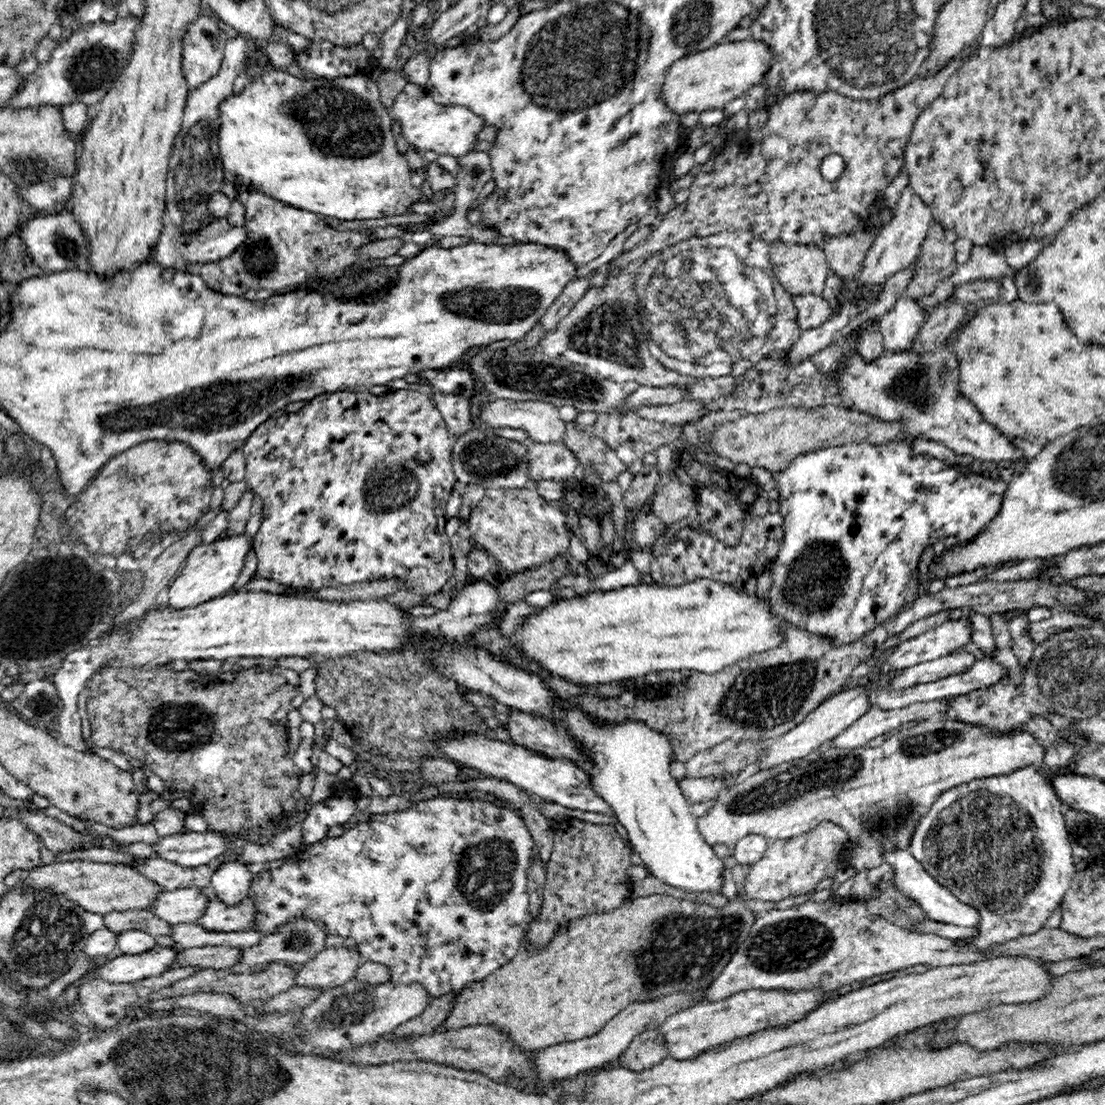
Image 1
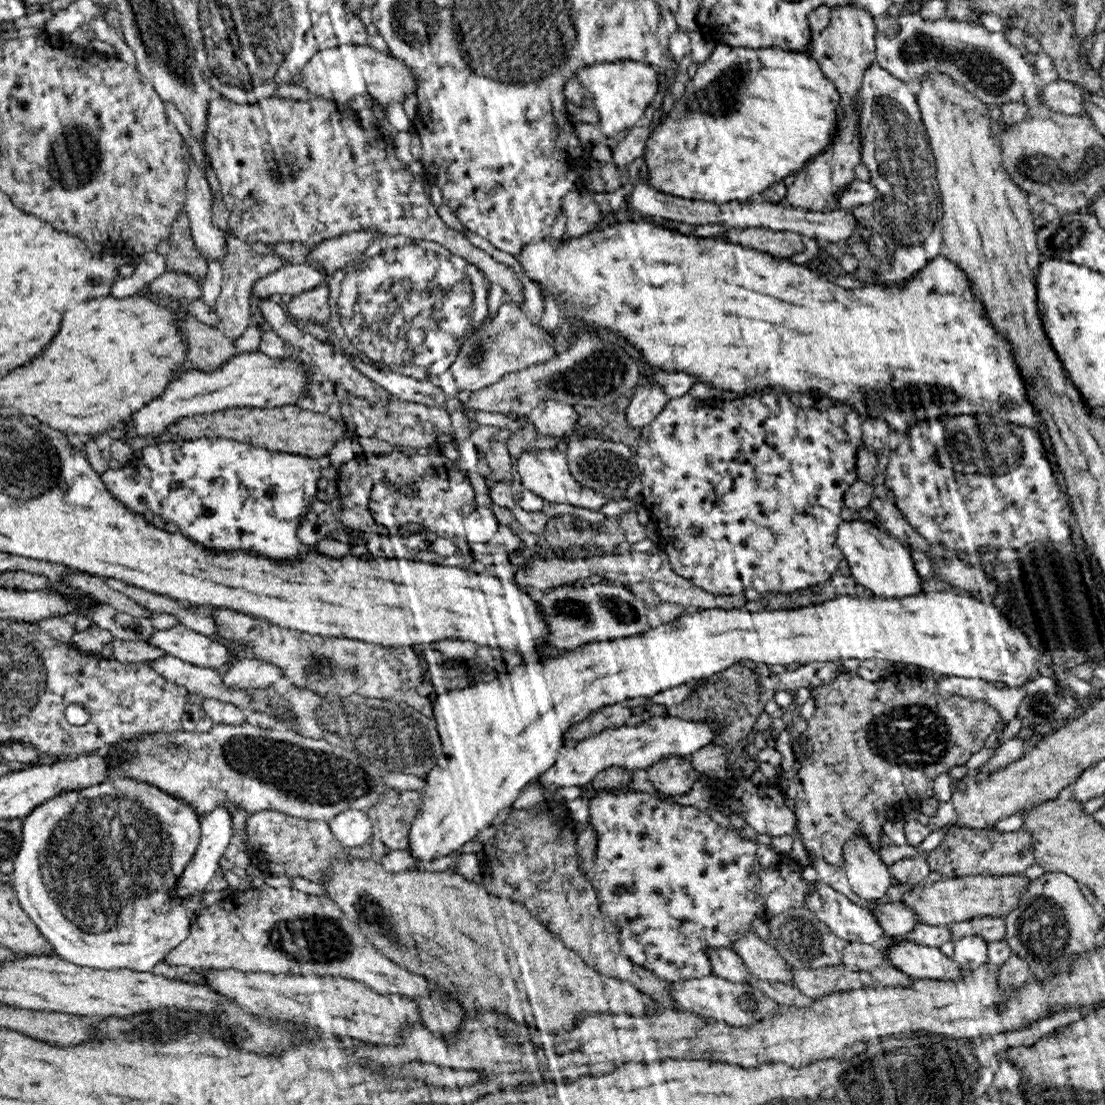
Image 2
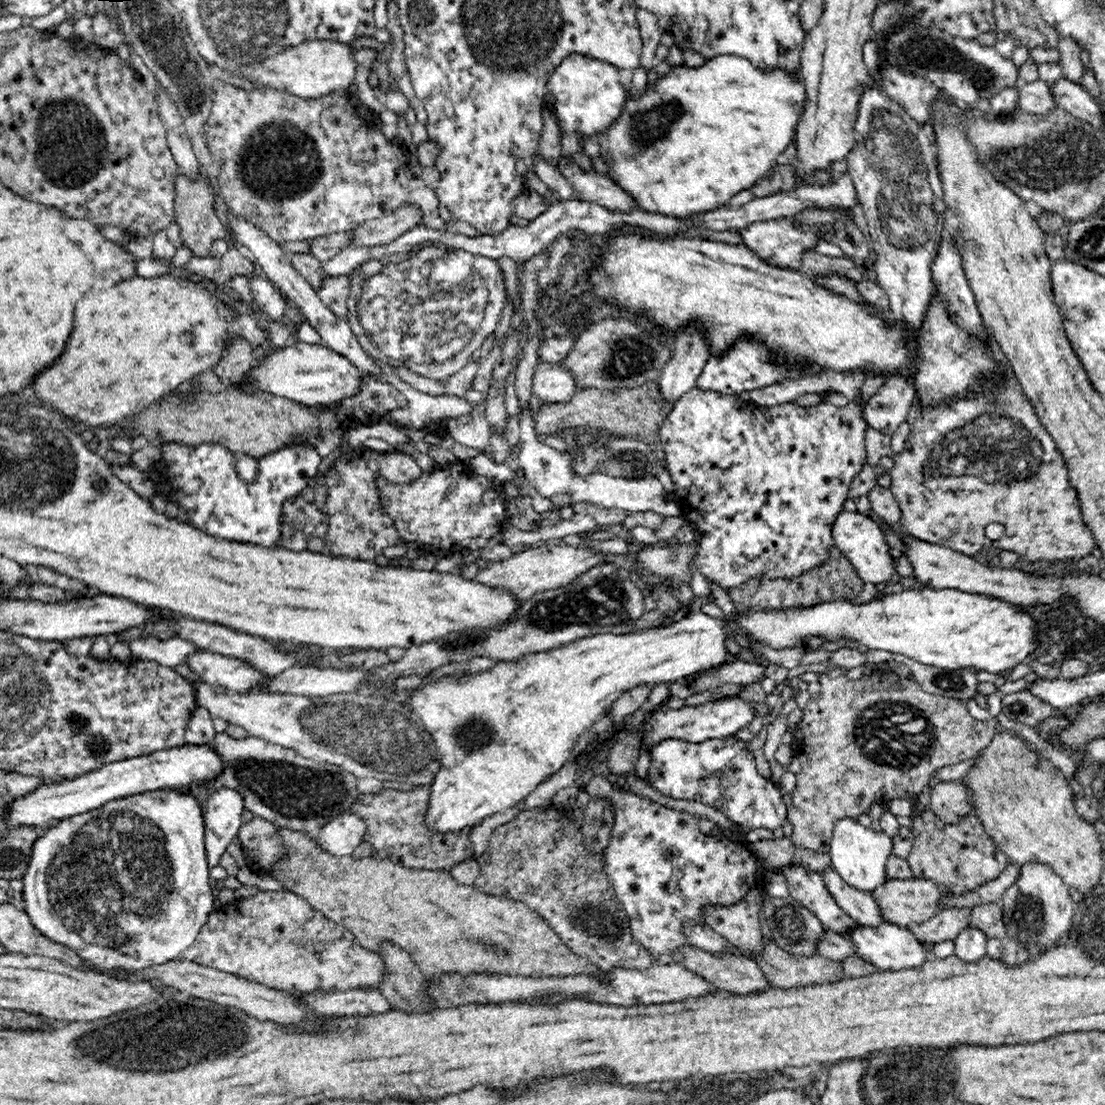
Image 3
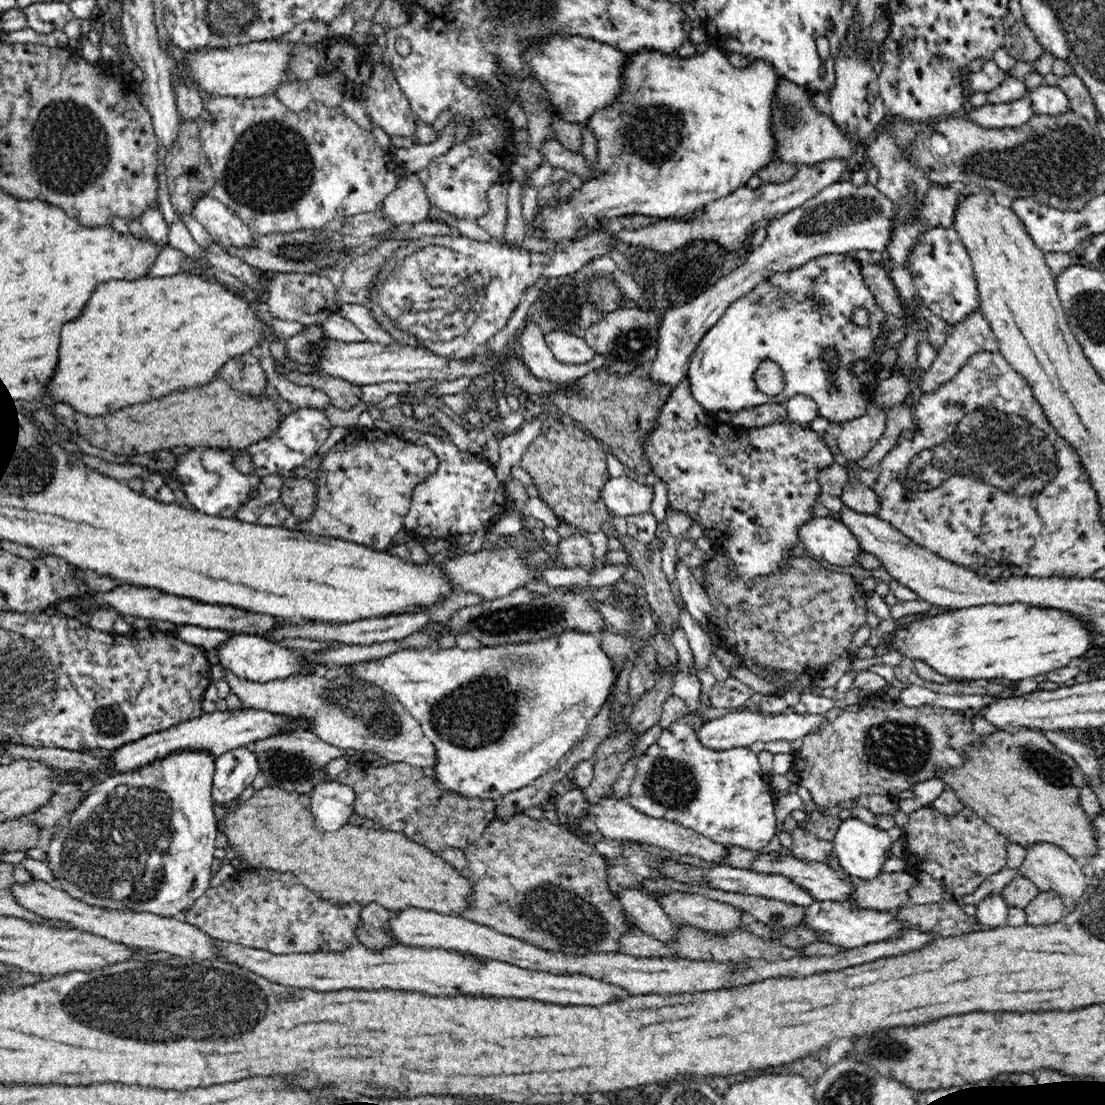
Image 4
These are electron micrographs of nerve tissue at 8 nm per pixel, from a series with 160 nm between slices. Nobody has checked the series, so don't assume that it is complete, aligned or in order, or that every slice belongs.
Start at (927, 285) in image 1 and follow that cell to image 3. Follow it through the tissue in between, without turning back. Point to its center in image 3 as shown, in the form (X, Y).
(199, 226)

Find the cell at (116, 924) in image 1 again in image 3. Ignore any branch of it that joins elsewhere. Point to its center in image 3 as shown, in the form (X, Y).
(988, 919)

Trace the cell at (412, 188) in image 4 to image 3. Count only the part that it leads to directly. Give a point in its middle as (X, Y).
(373, 233)

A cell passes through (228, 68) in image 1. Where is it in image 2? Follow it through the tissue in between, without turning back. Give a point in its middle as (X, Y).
(909, 218)

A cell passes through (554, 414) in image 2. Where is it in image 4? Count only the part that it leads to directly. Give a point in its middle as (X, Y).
(538, 356)

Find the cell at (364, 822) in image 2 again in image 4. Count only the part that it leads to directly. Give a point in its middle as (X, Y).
(333, 805)

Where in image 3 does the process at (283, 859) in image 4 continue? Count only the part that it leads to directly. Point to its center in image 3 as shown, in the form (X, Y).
(451, 930)

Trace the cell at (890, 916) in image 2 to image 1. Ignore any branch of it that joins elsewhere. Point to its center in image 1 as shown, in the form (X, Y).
(180, 907)

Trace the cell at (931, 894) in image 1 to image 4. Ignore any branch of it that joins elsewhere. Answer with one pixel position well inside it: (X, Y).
(235, 771)

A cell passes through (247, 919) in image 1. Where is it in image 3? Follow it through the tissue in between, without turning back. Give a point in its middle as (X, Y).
(808, 887)

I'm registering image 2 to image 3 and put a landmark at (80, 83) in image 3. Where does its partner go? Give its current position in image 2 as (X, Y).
(84, 88)

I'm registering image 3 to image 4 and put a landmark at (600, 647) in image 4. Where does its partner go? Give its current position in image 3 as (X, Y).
(607, 640)

